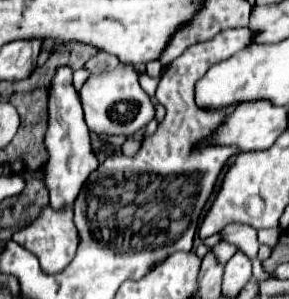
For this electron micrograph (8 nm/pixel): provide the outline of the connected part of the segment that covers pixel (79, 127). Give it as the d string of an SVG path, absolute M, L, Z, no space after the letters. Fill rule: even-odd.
M59 67L54 77L48 97L48 131L44 137L44 145L48 151L48 161L44 169L40 171L40 179L44 181L48 193L50 193L50 205L54 209L70 207L82 187L82 183L88 179L90 171L98 167L96 153L92 149L90 131L86 129L80 97L73 83L73 71L70 67Z

